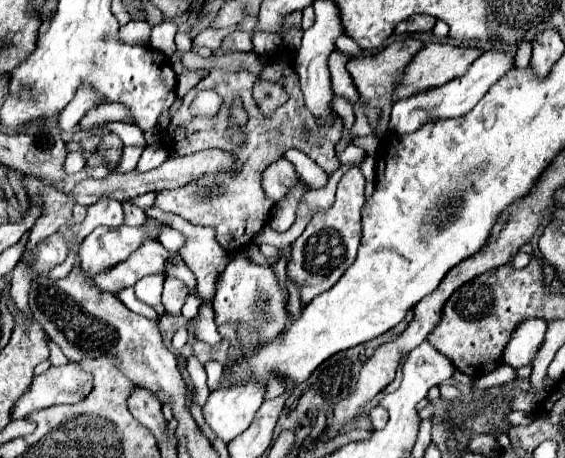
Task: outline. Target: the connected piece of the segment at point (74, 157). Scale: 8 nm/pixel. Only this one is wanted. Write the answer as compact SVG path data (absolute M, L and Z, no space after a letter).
M71 152L66 157L64 168L68 170L68 174L76 174L83 169L85 164L86 160L81 152Z

